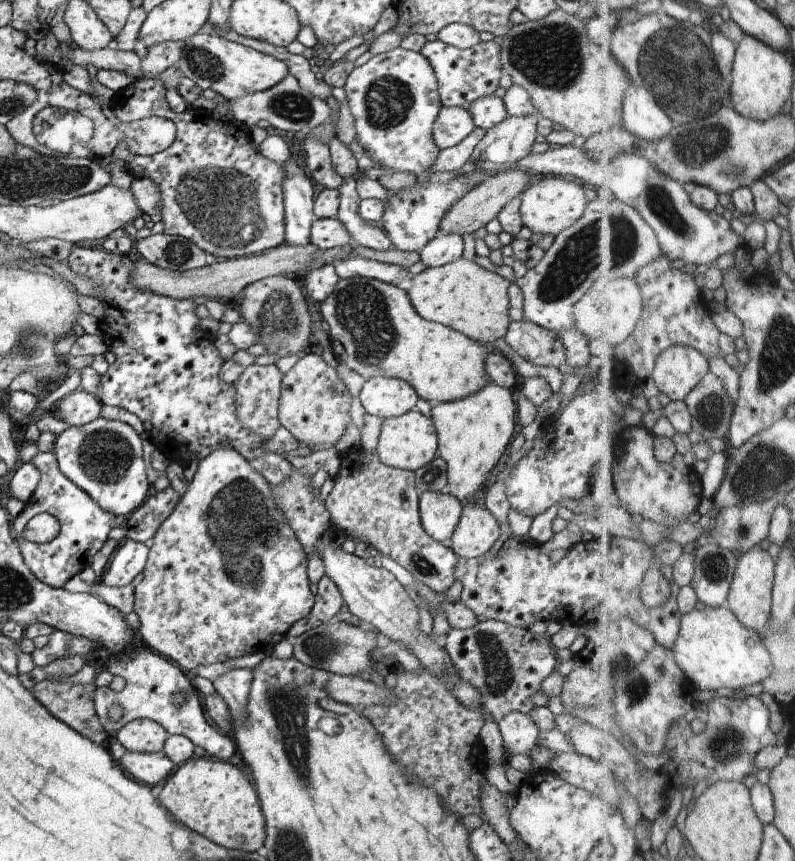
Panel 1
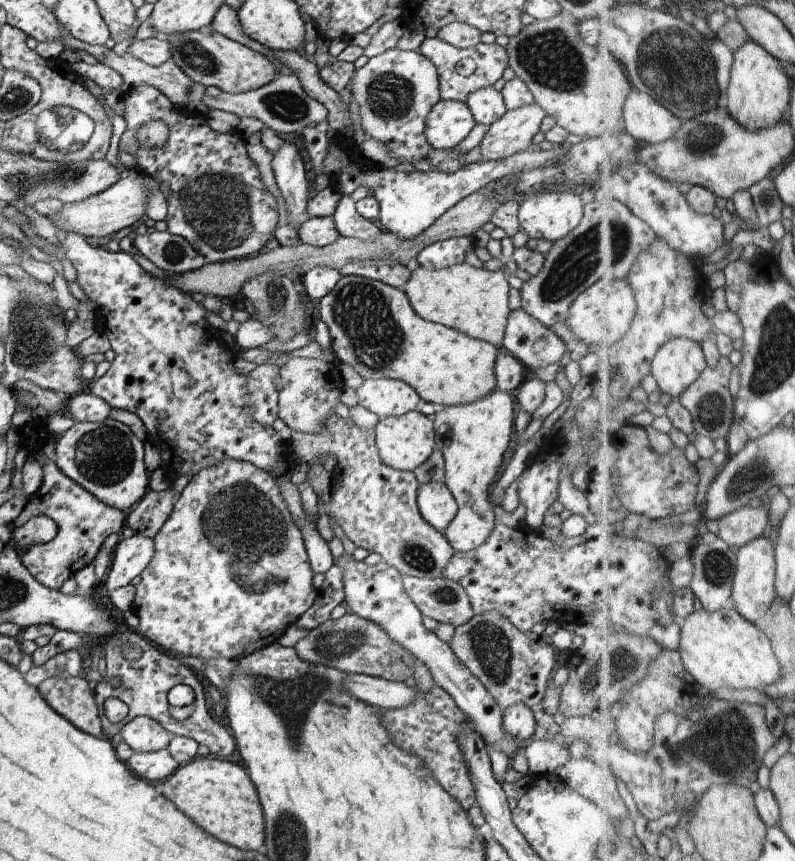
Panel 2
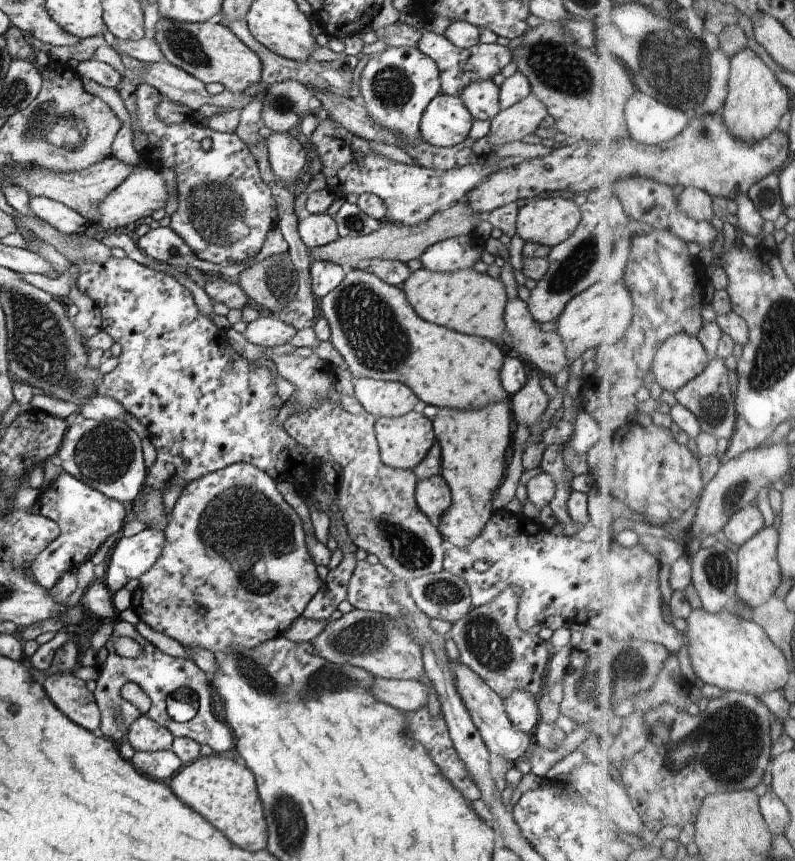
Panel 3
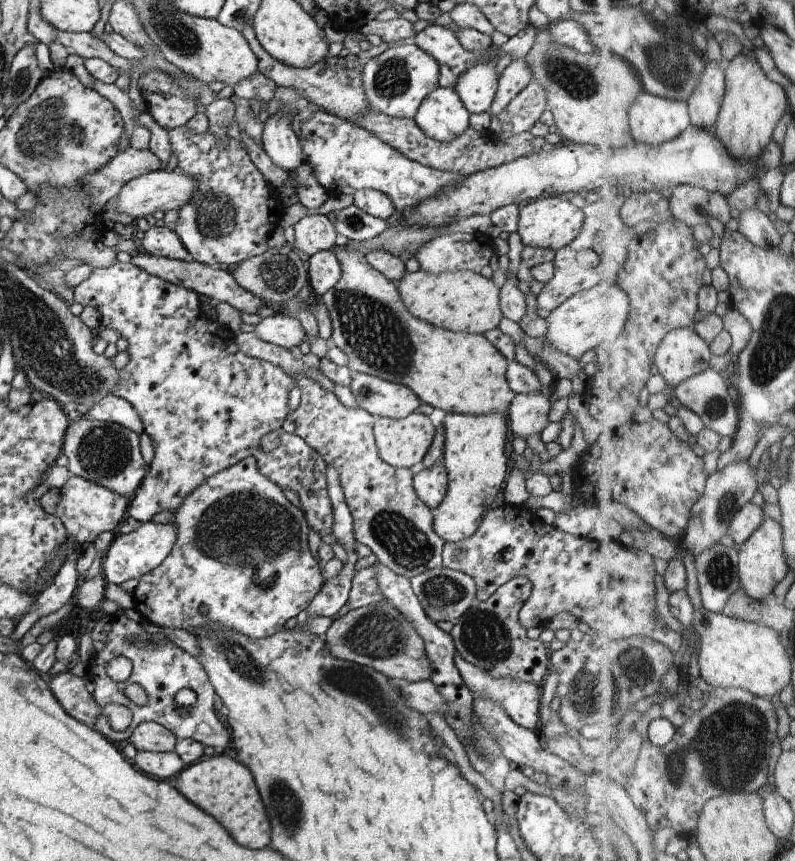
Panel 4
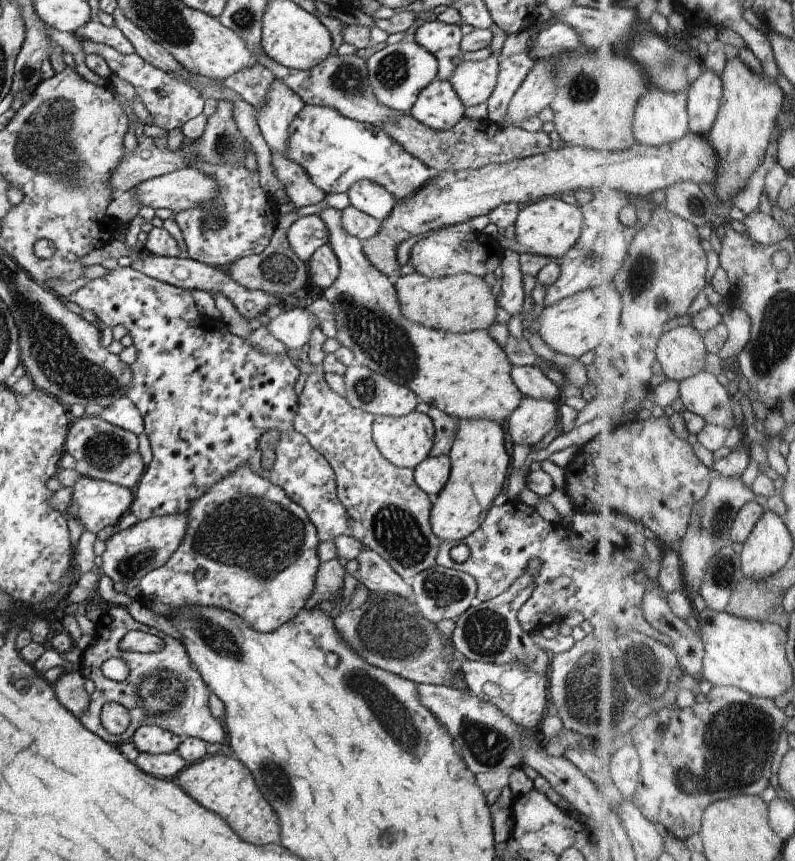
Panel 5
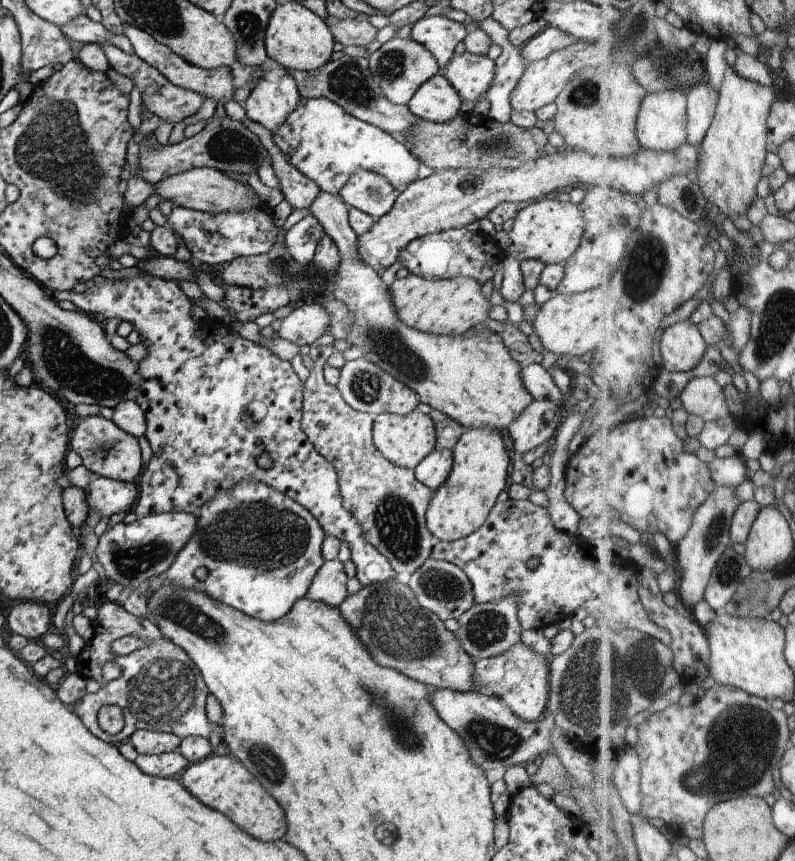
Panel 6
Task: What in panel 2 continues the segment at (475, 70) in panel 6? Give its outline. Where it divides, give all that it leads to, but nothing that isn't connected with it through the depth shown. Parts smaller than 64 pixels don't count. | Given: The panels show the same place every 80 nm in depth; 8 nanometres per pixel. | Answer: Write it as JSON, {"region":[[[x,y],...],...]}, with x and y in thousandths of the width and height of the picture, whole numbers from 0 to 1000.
{"region":[[[621,101],[597,105],[585,116],[599,143],[616,146],[635,134],[638,125],[631,108]]]}

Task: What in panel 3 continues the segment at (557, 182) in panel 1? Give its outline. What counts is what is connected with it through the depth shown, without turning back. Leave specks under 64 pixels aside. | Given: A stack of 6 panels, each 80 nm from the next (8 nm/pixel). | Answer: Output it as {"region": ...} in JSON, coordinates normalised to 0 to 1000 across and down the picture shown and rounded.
{"region":[[[674,230],[653,242],[650,273],[662,282],[698,287],[717,276],[732,256],[731,231]]]}

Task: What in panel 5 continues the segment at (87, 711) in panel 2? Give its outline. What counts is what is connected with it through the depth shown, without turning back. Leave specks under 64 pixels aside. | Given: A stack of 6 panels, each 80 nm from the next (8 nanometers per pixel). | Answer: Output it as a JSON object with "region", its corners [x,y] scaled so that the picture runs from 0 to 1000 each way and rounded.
{"region":[[[86,776],[67,796],[70,811],[78,815],[78,820],[83,820],[83,825],[96,829],[98,834],[112,820],[112,806],[106,798],[106,792],[108,787],[98,778]]]}

